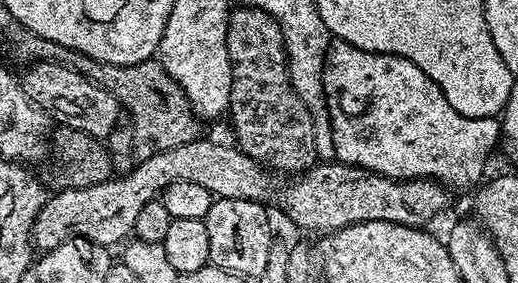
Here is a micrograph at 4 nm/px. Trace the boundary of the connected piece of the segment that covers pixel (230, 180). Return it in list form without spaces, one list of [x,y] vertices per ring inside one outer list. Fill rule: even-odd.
[[[200,137],[177,148],[154,153],[148,159],[138,160],[139,168],[121,176],[120,179],[112,177],[104,183],[89,185],[87,188],[55,191],[52,199],[50,196],[44,202],[41,213],[35,218],[35,227],[31,231],[34,246],[40,252],[46,253],[57,249],[57,245],[70,239],[87,239],[91,243],[100,243],[108,249],[114,248],[114,243],[122,244],[134,232],[137,213],[141,212],[145,203],[156,198],[169,185],[173,185],[173,181],[193,181],[196,185],[205,185],[205,189],[209,189],[212,197],[220,199],[248,199],[264,205],[276,203],[297,226],[304,227],[307,231],[319,231],[318,233],[340,231],[342,227],[357,225],[361,221],[389,221],[406,227],[426,228],[431,225],[427,223],[433,222],[447,207],[448,188],[433,179],[390,179],[366,171],[364,167],[354,167],[351,163],[338,161],[319,161],[298,177],[282,179],[256,159],[239,150],[238,146],[228,143],[214,143],[211,139]]]

